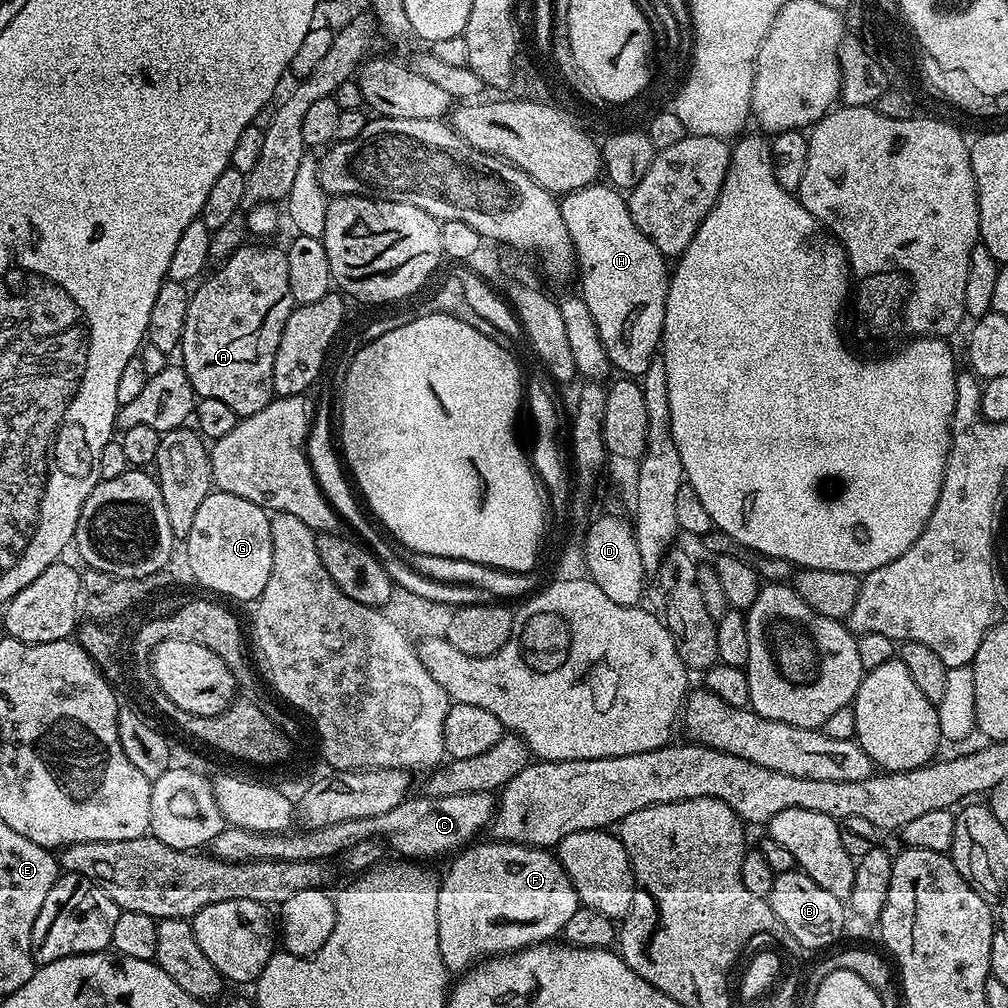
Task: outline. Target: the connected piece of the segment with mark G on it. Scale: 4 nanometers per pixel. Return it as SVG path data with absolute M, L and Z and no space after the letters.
M219 490L209 492L198 508L194 524L186 539L188 546L188 568L192 576L204 588L209 588L217 597L229 596L232 600L248 600L255 602L266 590L266 582L272 573L272 543L270 542L270 522L272 516L262 506L250 502L246 498L238 498L238 494L226 494Z

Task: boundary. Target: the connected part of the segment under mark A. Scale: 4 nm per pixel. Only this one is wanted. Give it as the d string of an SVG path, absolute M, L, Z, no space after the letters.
M268 242L256 243L260 244L243 243L228 257L219 261L195 285L196 292L194 288L188 301L186 326L182 330L178 349L182 367L186 370L190 386L196 391L197 397L219 398L240 418L258 414L258 410L262 410L274 399L272 391L274 358L278 354L278 342L282 338L286 318L290 318L294 307L290 294L287 251L283 247L271 248L266 244Z

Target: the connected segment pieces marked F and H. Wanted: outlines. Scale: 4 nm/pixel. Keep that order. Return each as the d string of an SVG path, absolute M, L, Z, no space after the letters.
M507 842L480 843L465 847L440 880L438 950L442 954L444 967L452 974L463 974L485 958L518 952L531 944L543 944L559 937L566 922L570 922L570 917L581 907L566 870L549 849Z
M597 182L585 188L574 190L573 192L565 192L559 201L559 205L562 222L566 222L566 230L570 234L572 248L576 252L578 276L580 272L580 289L578 289L578 292L586 302L586 306L590 306L590 315L594 317L594 326L598 326L598 334L600 335L602 346L608 355L609 365L615 371L617 368L620 371L617 373L623 374L625 377L643 377L644 371L650 366L650 362L657 359L658 349L661 347L664 338L664 315L666 314L666 298L668 297L668 282L670 279L669 261L660 253L658 246L654 246L654 242L650 242L650 238L646 234L642 234L642 230L638 230L638 226L628 209L627 199L617 189L609 186L607 183Z

